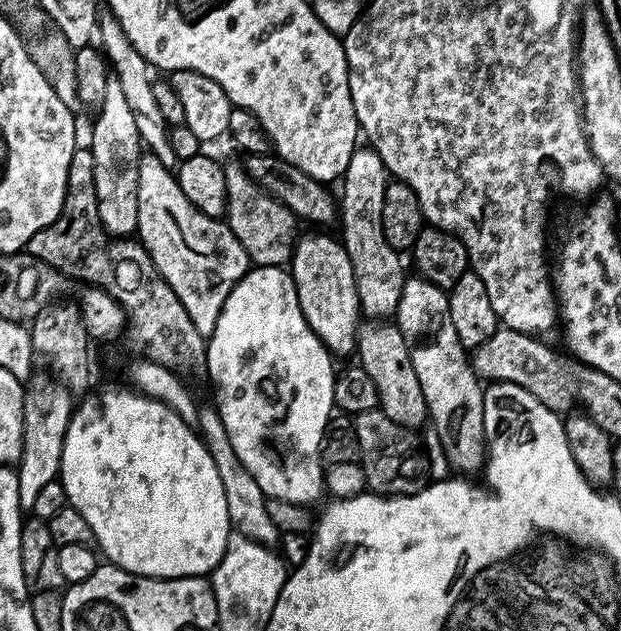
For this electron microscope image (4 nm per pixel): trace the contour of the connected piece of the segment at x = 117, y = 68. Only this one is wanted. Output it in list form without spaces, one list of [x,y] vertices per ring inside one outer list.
[[[112,16],[100,19],[99,46],[111,67],[112,73],[123,88],[123,94],[127,96],[127,104],[131,104],[131,108],[135,112],[135,128],[139,128],[141,141],[147,147],[148,153],[155,155],[165,166],[176,167],[179,160],[171,148],[167,123],[163,112],[159,112],[159,104],[155,100],[154,79],[149,78],[149,73],[151,73],[149,63],[133,47],[131,40],[127,38],[121,25],[117,23],[117,19]]]

